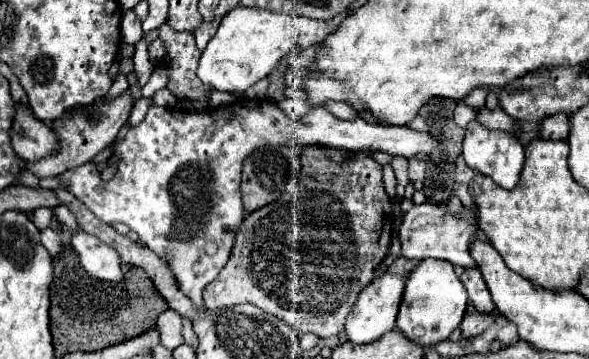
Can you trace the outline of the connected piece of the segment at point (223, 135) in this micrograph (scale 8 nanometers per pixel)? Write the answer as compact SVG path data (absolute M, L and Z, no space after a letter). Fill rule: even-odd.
M241 99L225 109L207 109L201 113L181 107L169 109L151 105L143 123L131 127L123 139L115 139L111 143L111 153L117 157L117 171L109 181L101 179L101 171L97 169L95 161L87 161L79 167L63 171L59 175L59 181L103 223L125 223L131 231L135 231L139 235L139 241L169 265L177 287L191 299L193 309L201 311L205 307L201 291L217 277L217 273L227 263L235 241L235 233L245 215L239 189L243 161L253 149L265 143L287 143L299 147L307 143L319 143L341 151L385 151L389 155L405 157L415 157L417 153L431 155L447 147L443 145L443 141L429 133L419 133L409 127L383 127L379 123L369 125L361 117L341 121L321 107L311 109L301 121L293 121L277 105L253 99ZM177 199L183 199L183 207L177 203Z

